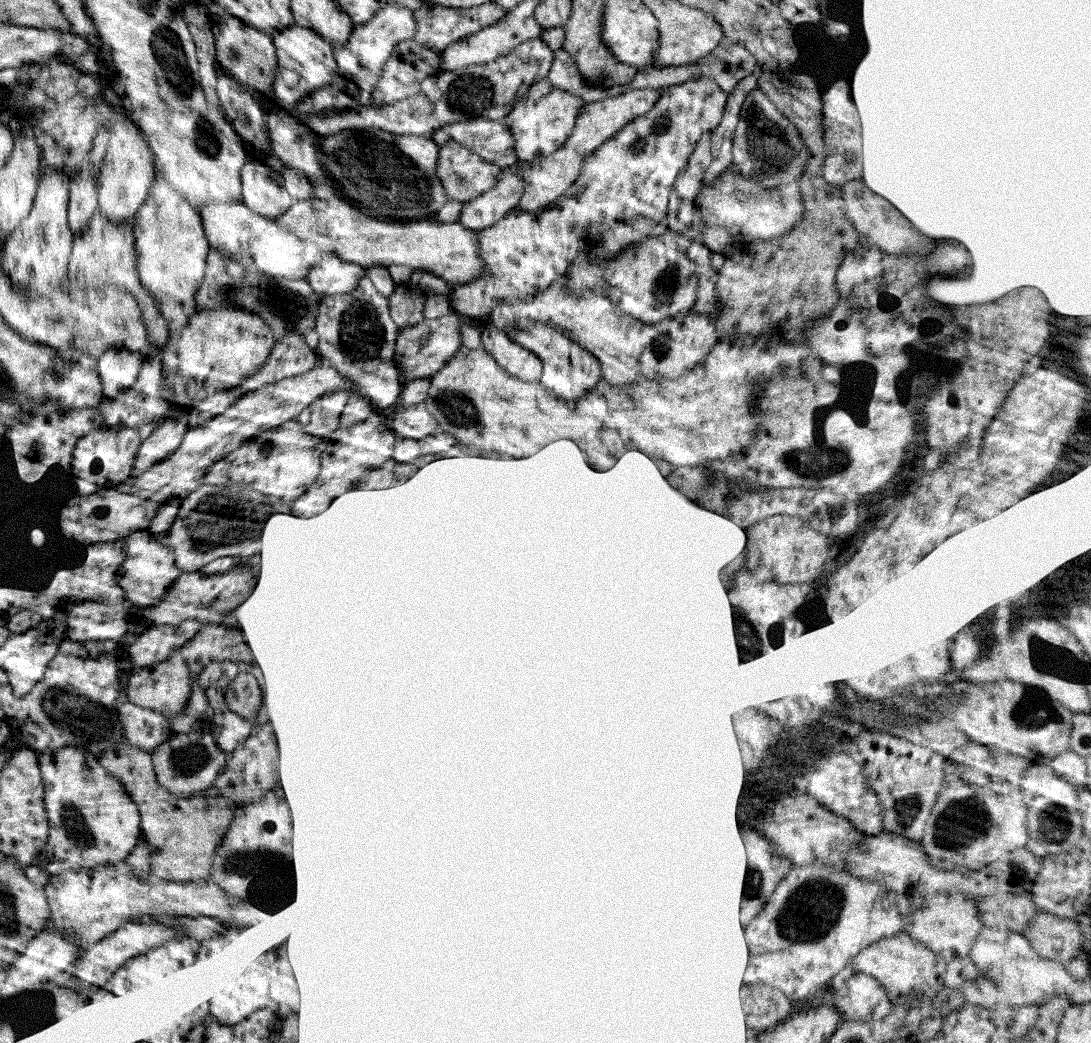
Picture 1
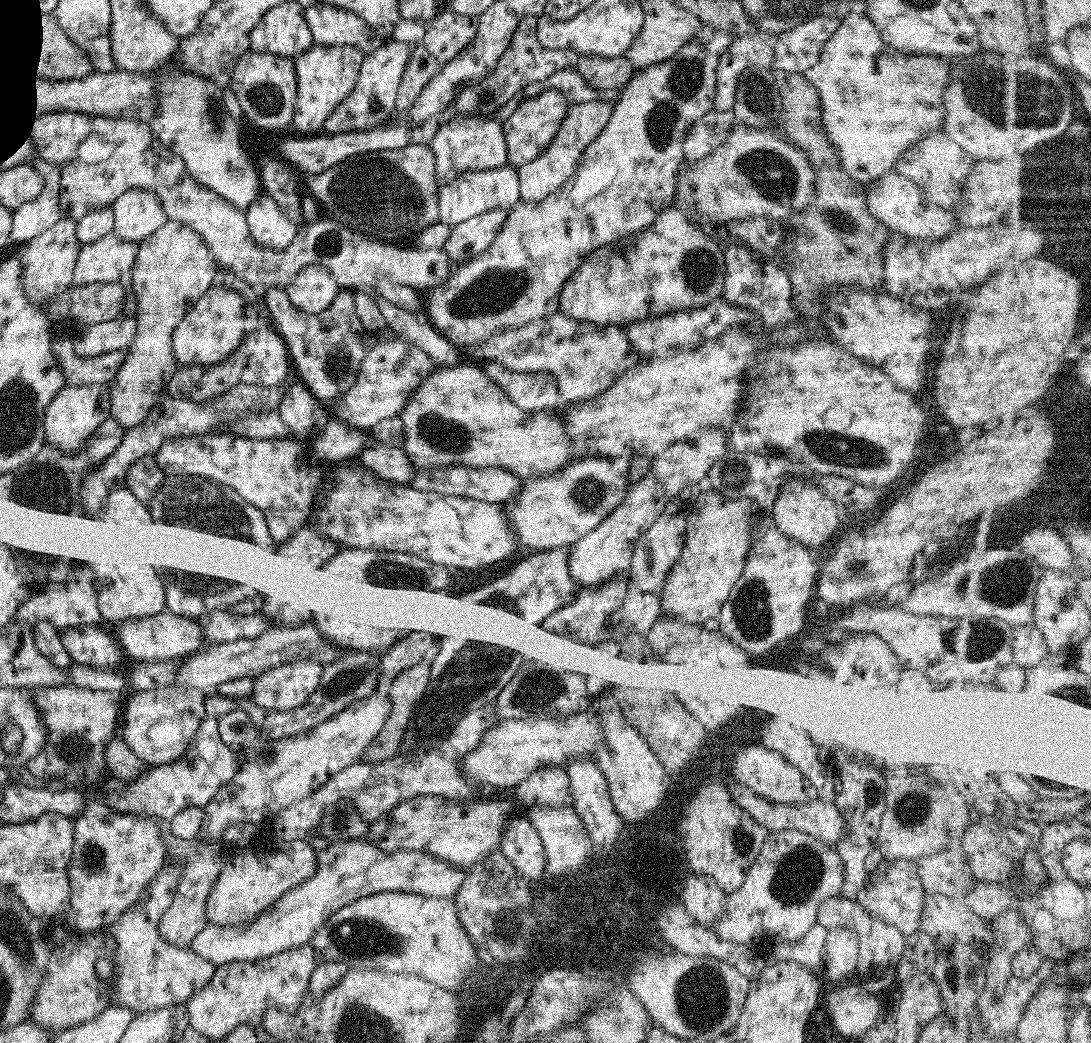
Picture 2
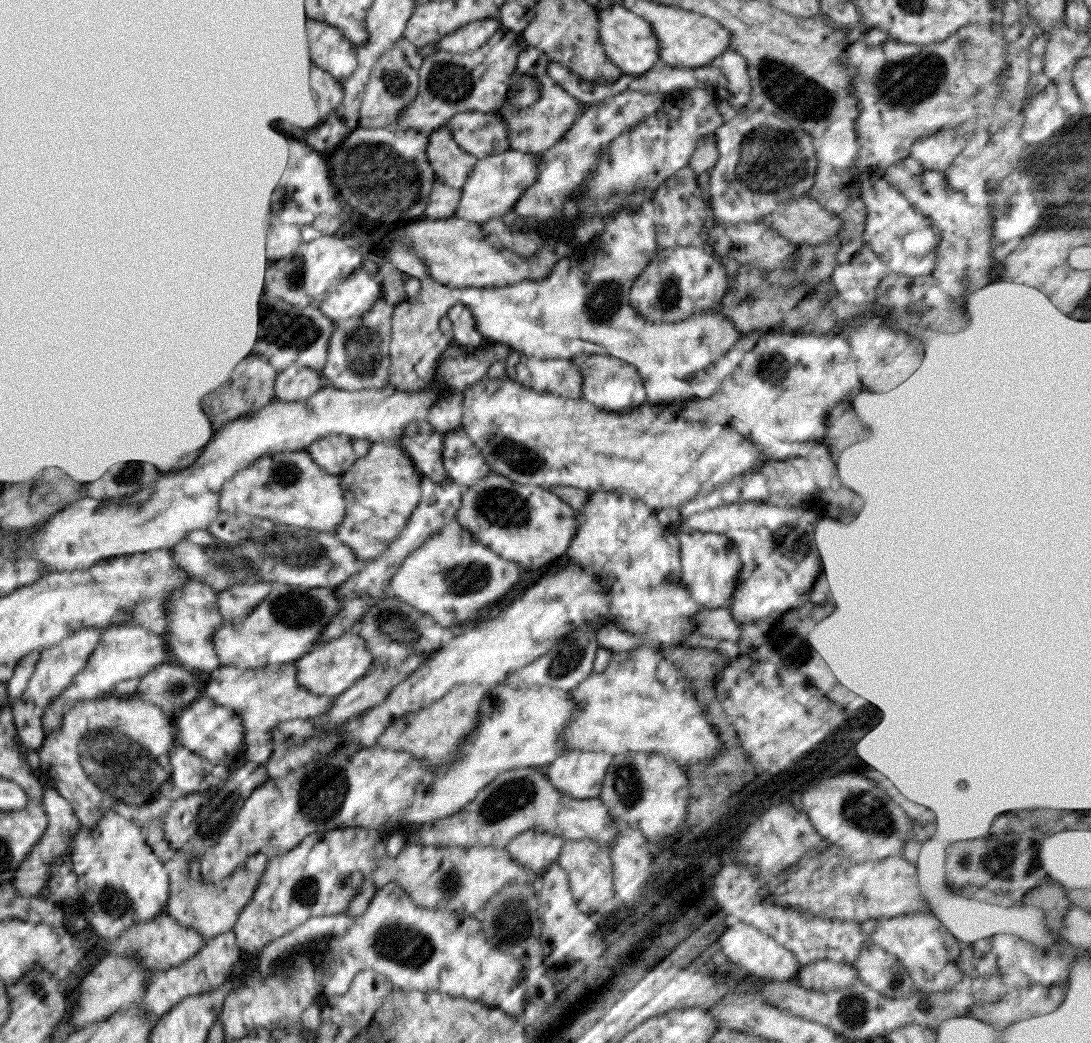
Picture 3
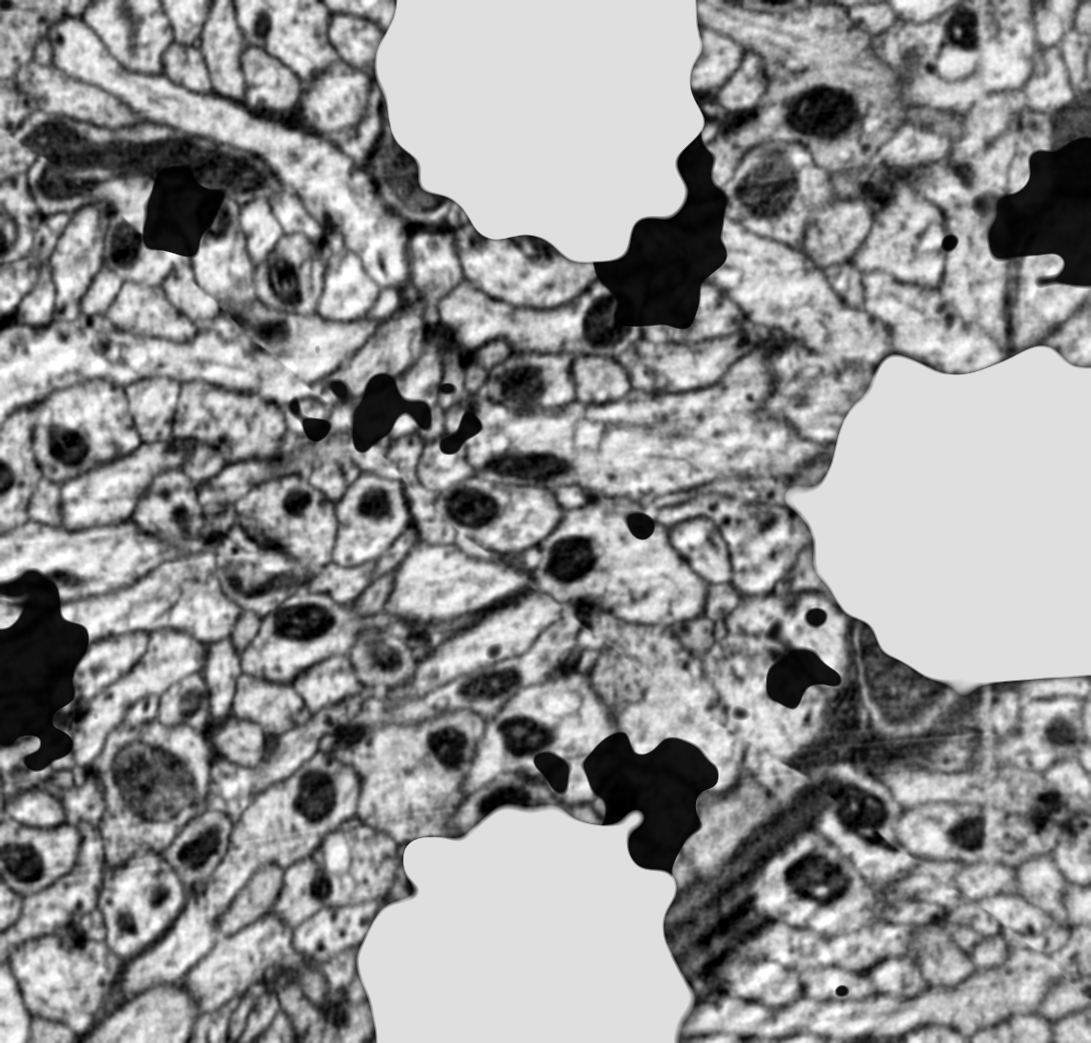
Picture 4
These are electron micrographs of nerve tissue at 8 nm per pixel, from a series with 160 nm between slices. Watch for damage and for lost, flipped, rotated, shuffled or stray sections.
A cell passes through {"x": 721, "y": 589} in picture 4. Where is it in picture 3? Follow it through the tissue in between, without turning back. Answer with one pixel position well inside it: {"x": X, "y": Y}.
{"x": 720, "y": 624}

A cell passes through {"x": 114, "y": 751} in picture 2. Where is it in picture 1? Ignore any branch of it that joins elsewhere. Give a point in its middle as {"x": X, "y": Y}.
{"x": 145, "y": 729}

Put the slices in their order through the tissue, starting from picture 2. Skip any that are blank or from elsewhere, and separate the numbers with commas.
2, 1, 3, 4

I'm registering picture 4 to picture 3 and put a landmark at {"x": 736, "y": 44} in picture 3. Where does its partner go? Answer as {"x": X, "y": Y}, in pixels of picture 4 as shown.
{"x": 736, "y": 62}

